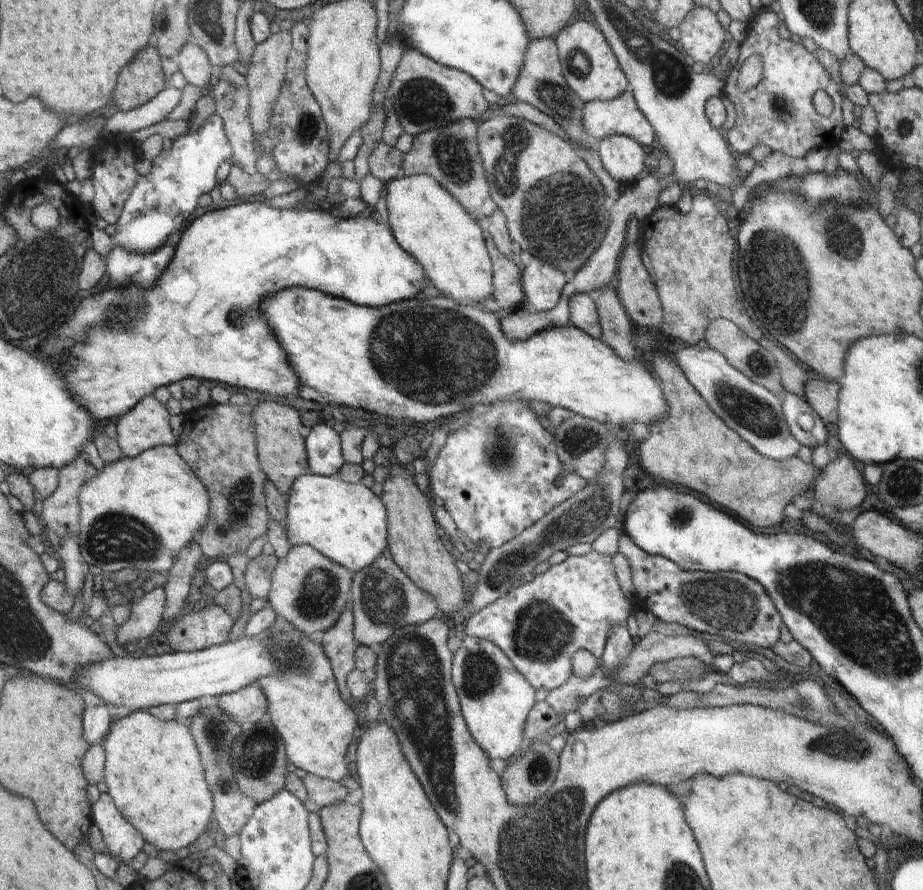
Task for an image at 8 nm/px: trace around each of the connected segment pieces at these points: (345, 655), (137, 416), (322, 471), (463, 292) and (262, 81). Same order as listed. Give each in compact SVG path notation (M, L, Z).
M348 606L334 627L322 634L321 646L332 661L342 692L349 691L347 682L356 667L356 650L360 646L353 632L355 622L355 613Z
M154 395L146 396L132 412L128 412L118 421L118 440L122 450L128 457L134 458L153 448L178 444L179 438L172 428L170 418L172 414L168 412L166 404L158 401Z
M318 423L308 429L306 448L313 474L334 477L346 463L342 459L340 435L327 424Z
M426 174L391 180L385 184L384 193L389 214L388 225L401 247L421 261L426 276L429 277L430 292L439 296L448 296L456 300L457 304L482 302L482 300L486 302L486 298L492 294L493 268L490 268L490 258L480 228L465 206L448 189L442 188L433 177Z
M279 31L271 34L264 42L255 44L250 61L248 62L248 74L246 80L248 84L249 102L248 114L250 124L254 134L254 143L256 135L264 135L268 130L270 120L273 118L273 108L280 98L285 79L288 77L289 56L292 54L293 37L289 31Z

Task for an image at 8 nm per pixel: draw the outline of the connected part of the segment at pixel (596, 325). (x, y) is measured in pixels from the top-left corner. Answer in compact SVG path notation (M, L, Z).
M578 292L568 300L570 322L590 336L602 338L604 329L601 327L600 313L597 303L586 292Z

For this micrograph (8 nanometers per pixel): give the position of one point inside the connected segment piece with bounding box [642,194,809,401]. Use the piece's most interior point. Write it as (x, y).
(691, 254)

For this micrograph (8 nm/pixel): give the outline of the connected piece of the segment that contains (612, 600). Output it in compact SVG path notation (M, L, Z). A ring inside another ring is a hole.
M594 548L585 555L568 555L564 562L551 565L545 573L536 575L532 582L520 582L490 606L465 617L460 625L462 635L489 640L498 645L535 689L548 692L561 687L573 675L573 655L584 649L599 659L608 646L613 628L624 624L630 616L630 602L624 598L614 576L612 557L610 554L601 554Z

